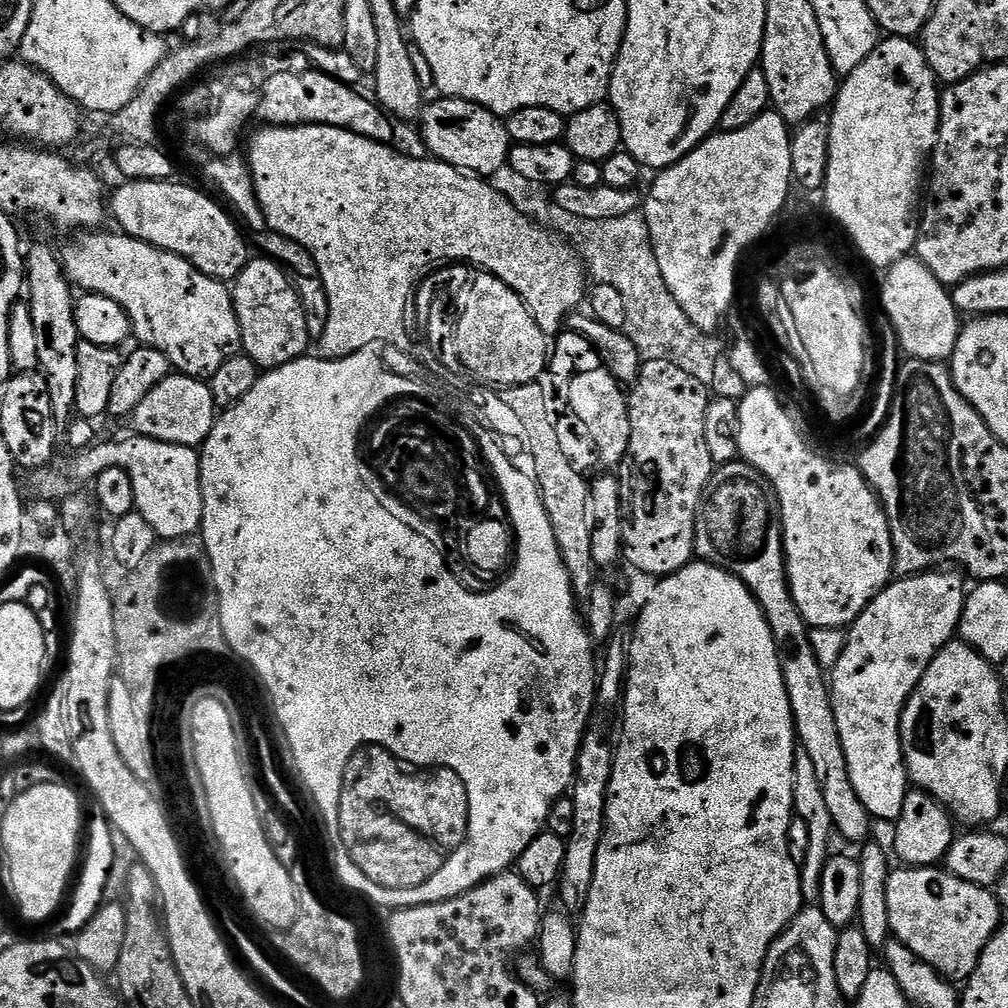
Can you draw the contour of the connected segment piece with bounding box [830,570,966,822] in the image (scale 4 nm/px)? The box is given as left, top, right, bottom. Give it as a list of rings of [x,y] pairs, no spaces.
[[[929,570],[893,579],[847,629],[842,654],[830,670],[832,705],[838,734],[842,734],[842,750],[846,750],[850,782],[854,782],[854,791],[862,798],[868,815],[877,821],[895,822],[902,814],[902,802],[910,791],[910,781],[900,741],[900,719],[932,659],[957,635],[966,595],[963,579],[965,577],[956,570]]]

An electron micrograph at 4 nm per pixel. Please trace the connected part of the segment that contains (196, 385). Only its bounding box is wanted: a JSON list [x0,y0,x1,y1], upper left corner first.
[131,374,218,448]

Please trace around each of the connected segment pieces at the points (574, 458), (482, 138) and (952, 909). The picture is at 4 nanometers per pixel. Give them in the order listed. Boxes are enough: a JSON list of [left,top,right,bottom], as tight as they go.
[[558,372,630,476],[418,98,513,178],[886,866,1002,981]]

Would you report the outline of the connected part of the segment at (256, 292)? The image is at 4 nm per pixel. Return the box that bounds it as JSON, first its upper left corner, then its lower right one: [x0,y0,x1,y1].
[230,258,310,370]

